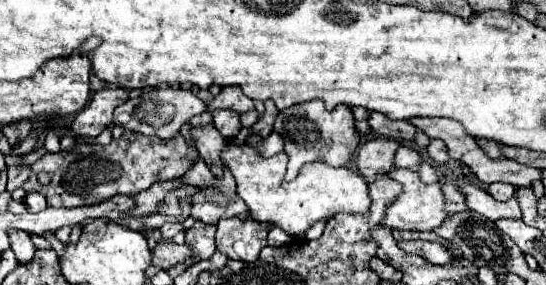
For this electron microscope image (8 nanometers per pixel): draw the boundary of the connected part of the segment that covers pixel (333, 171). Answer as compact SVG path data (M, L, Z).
M229 142L229 146L221 152L221 162L231 170L237 180L237 194L249 206L249 212L259 222L273 222L283 228L287 234L295 236L305 232L317 220L333 216L337 212L367 212L369 210L369 194L367 184L361 176L353 174L347 168L333 168L325 162L305 164L295 180L283 182L285 172L285 154L279 152L271 158L259 156L251 146L237 146Z

